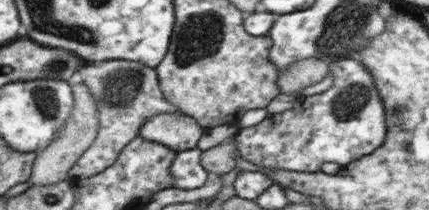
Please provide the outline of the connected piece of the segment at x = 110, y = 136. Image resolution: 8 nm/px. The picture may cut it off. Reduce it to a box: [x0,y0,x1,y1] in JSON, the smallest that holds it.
[68,60,179,180]

